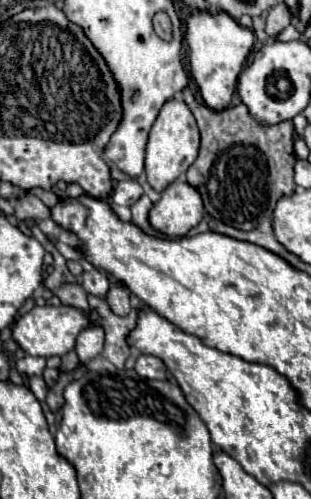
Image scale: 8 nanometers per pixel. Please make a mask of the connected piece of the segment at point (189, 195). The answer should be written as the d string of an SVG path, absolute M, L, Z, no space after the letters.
M174 181L168 185L158 203L150 209L150 223L154 229L170 237L186 235L204 215L202 197L190 183Z

